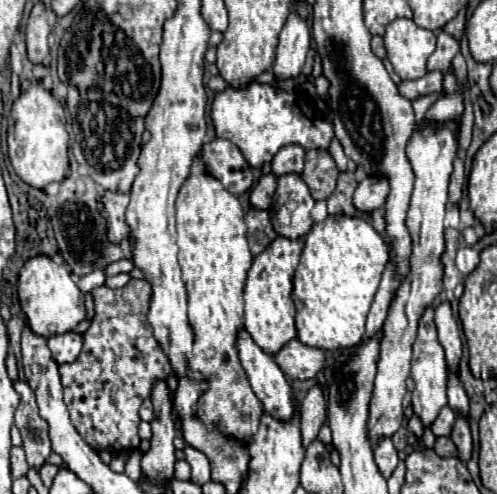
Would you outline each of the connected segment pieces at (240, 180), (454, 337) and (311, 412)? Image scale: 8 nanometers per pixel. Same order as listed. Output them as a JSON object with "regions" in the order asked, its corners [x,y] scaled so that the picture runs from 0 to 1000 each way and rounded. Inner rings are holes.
{"regions":[[[[431,279],[406,296],[406,320],[419,332],[419,348],[435,356],[467,393],[483,397],[511,372],[511,348],[491,324],[483,300],[463,283]]],[[[889,611],[877,623],[877,660],[881,660],[881,688],[897,713],[901,745],[905,745],[905,753],[922,757],[922,741],[926,741],[926,725],[930,725],[930,688],[926,688],[922,652],[909,640],[909,623],[901,611]]],[[[636,777],[620,789],[604,818],[604,842],[608,842],[608,891],[612,903],[620,903],[636,883],[644,862],[656,854],[656,806],[652,785]]]]}

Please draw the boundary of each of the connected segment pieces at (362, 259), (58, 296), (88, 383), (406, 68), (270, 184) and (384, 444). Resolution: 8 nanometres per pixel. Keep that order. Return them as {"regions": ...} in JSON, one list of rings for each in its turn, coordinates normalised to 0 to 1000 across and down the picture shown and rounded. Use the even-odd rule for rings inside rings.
{"regions":[[[[660,437],[652,449],[640,449],[624,462],[624,470],[616,474],[616,494],[612,494],[612,506],[608,506],[608,518],[604,518],[604,534],[596,543],[596,555],[592,555],[592,587],[588,587],[588,603],[592,603],[592,615],[596,615],[596,668],[600,668],[600,688],[616,700],[632,700],[632,704],[644,704],[644,709],[700,709],[700,704],[712,704],[728,680],[732,680],[732,656],[736,656],[736,640],[740,640],[740,628],[744,628],[744,615],[753,607],[753,595],[761,587],[761,575],[765,575],[765,559],[777,543],[777,530],[781,530],[781,498],[777,490],[769,486],[769,478],[748,462],[748,453],[740,453],[732,441],[708,441],[708,437]]],[[[80,514],[60,522],[36,559],[36,603],[40,619],[56,644],[64,672],[97,684],[109,676],[129,676],[153,664],[157,652],[173,644],[169,595],[145,567],[145,555],[133,534],[113,534],[97,518]]],[[[262,563],[249,583],[189,583],[185,599],[193,640],[169,672],[169,704],[145,737],[121,741],[129,814],[145,858],[165,891],[193,915],[245,915],[254,907],[278,907],[282,818],[302,806],[306,769],[314,769],[314,761],[342,761],[338,725],[306,680],[306,660],[294,644],[302,595],[302,575],[274,563]]],[[[797,36],[773,69],[777,113],[809,162],[837,162],[857,150],[857,121],[877,97],[877,69],[845,57],[833,40]]],[[[527,352],[527,360],[515,368],[515,377],[503,389],[503,413],[515,413],[515,421],[543,421],[551,409],[555,389],[555,352]]],[[[781,883],[765,887],[765,895],[753,907],[753,931],[757,931],[765,955],[773,960],[773,968],[781,968],[789,960],[789,947],[797,947],[797,939],[801,939],[801,915],[789,899],[789,887],[781,887]]]]}

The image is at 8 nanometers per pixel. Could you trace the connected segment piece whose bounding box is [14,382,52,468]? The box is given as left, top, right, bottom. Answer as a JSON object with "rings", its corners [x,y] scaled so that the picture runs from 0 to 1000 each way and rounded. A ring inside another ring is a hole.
{"rings":[[[28,773],[32,794],[40,798],[40,822],[32,830],[32,862],[40,866],[44,891],[48,891],[48,915],[60,943],[80,947],[101,911],[101,887],[97,887],[97,858],[76,838],[76,818],[64,785],[52,773]]]}

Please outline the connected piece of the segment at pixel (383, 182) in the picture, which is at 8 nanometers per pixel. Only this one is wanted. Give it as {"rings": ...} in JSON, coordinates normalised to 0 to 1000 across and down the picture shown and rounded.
{"rings":[[[736,356],[716,389],[712,389],[712,413],[728,429],[748,429],[757,421],[769,421],[781,401],[781,364],[773,356]]]}

